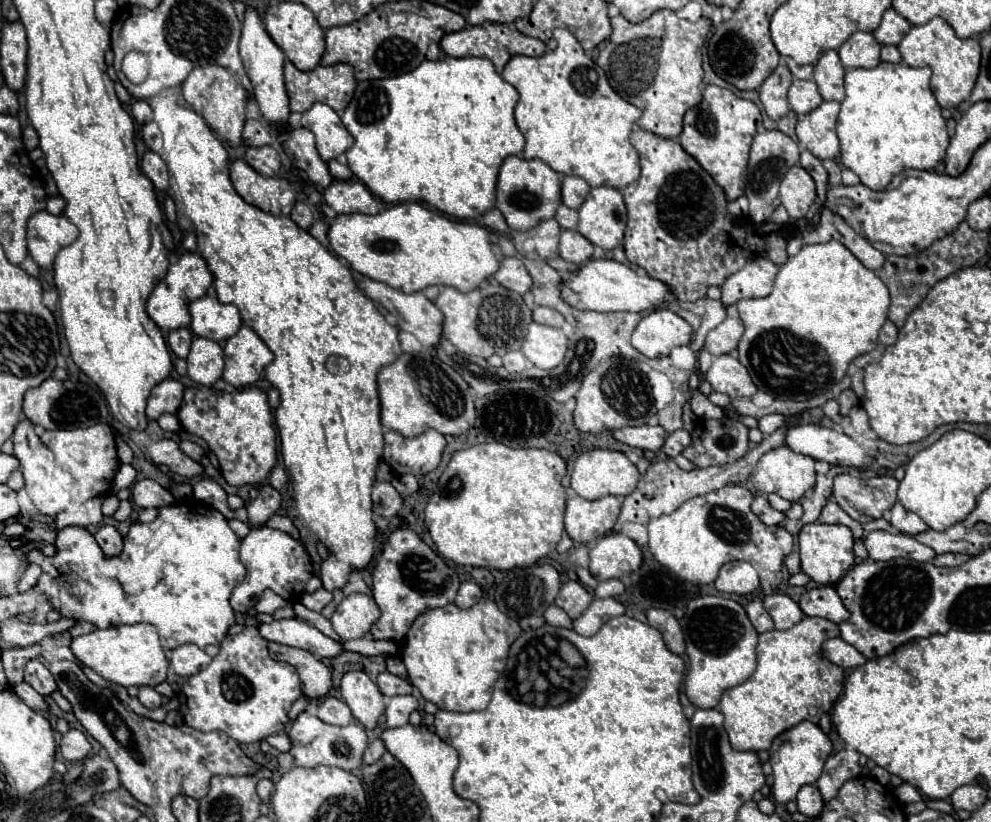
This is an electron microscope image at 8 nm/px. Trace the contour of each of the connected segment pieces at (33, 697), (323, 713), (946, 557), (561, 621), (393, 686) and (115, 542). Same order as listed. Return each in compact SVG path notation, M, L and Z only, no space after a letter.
M20 682L18 686L14 686L14 690L16 690L16 694L30 706L30 708L38 708L38 710L48 710L48 706L46 706L46 702L44 702L44 698L32 688L32 686L28 686L26 682Z
M330 696L322 700L316 716L326 724L336 724L336 726L348 726L350 722L354 722L350 708L344 702L330 698Z
M938 554L938 556L932 560L932 564L934 564L934 566L950 566L950 568L954 568L954 566L964 564L966 560L968 560L966 554Z
M556 604L548 606L548 610L544 612L544 620L546 620L550 626L558 626L558 628L572 628L572 620L570 620L570 616L568 616L562 608L558 608Z
M380 674L376 678L376 684L384 696L398 696L398 694L412 694L412 684L404 678L398 678L394 674Z
M100 526L100 530L96 532L96 542L102 548L104 556L112 558L112 556L120 556L122 548L124 548L123 537L118 534L116 528L112 526Z

